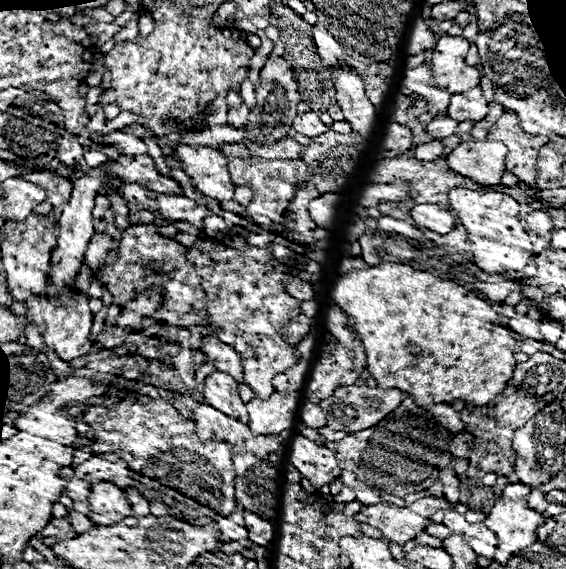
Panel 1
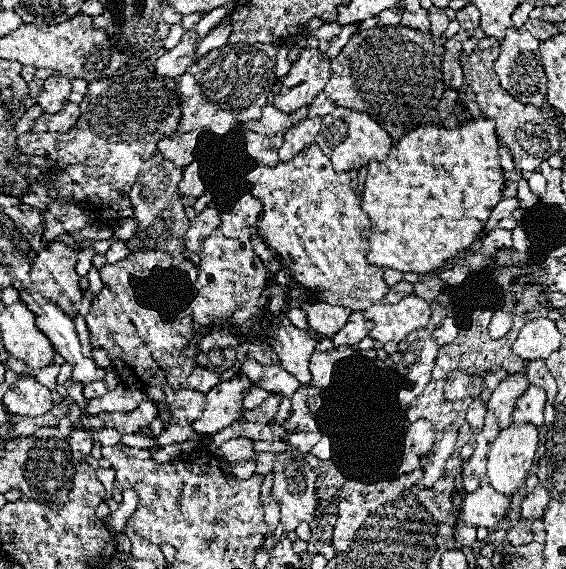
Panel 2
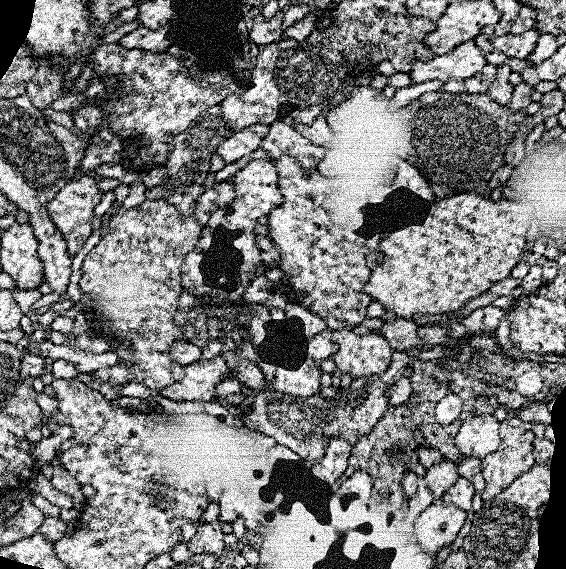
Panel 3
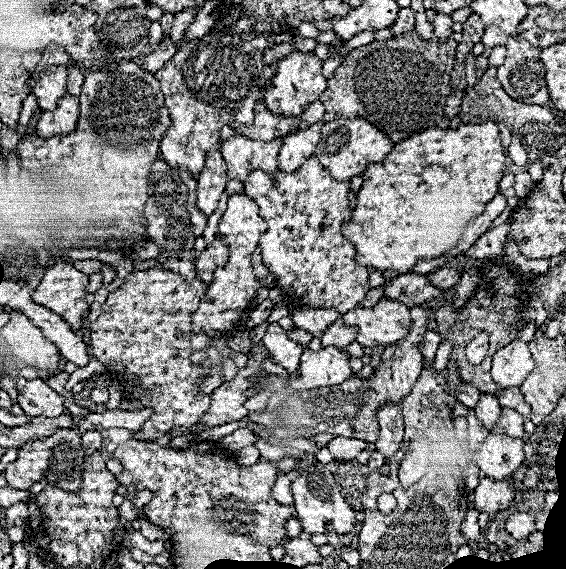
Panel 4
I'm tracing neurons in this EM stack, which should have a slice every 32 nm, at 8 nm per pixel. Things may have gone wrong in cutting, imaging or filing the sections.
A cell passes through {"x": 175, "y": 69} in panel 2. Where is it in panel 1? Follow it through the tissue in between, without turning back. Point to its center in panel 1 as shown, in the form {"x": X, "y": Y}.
{"x": 233, "y": 526}

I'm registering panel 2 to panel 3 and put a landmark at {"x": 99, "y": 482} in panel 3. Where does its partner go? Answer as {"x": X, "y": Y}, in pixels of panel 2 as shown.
{"x": 172, "y": 541}

